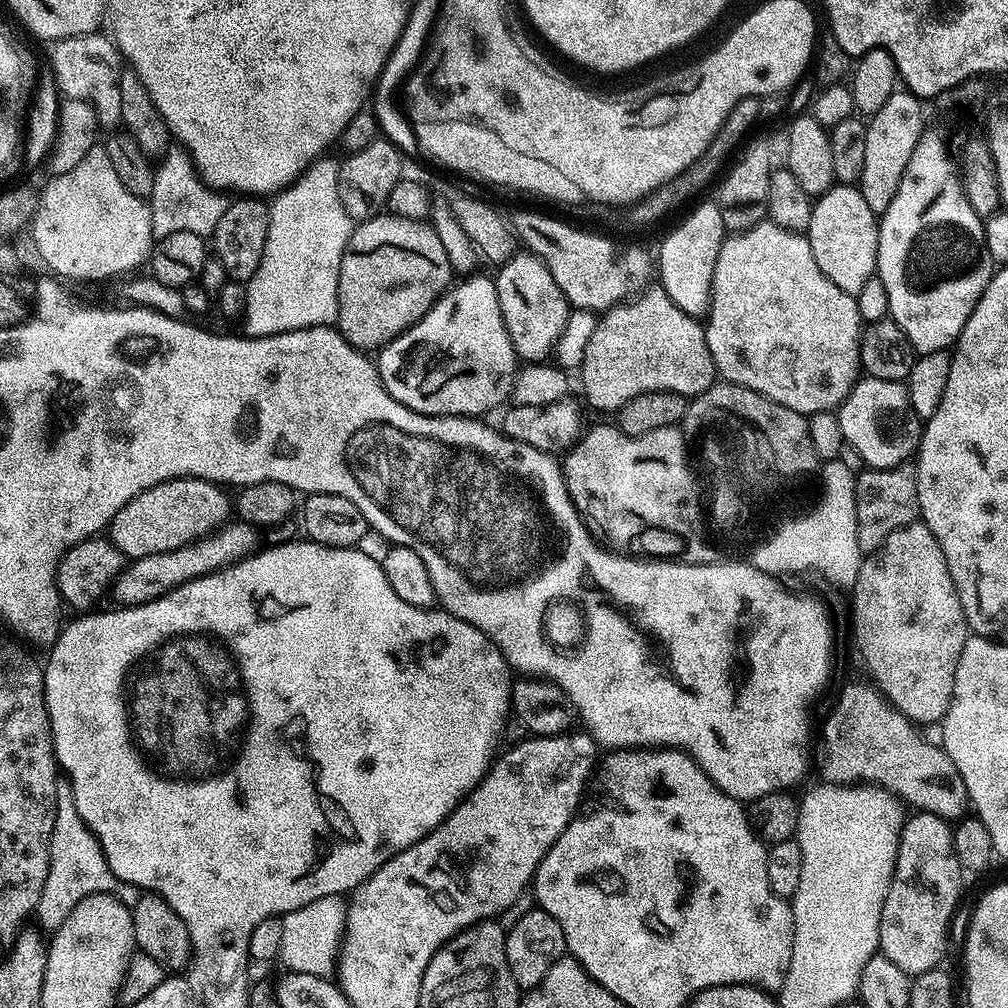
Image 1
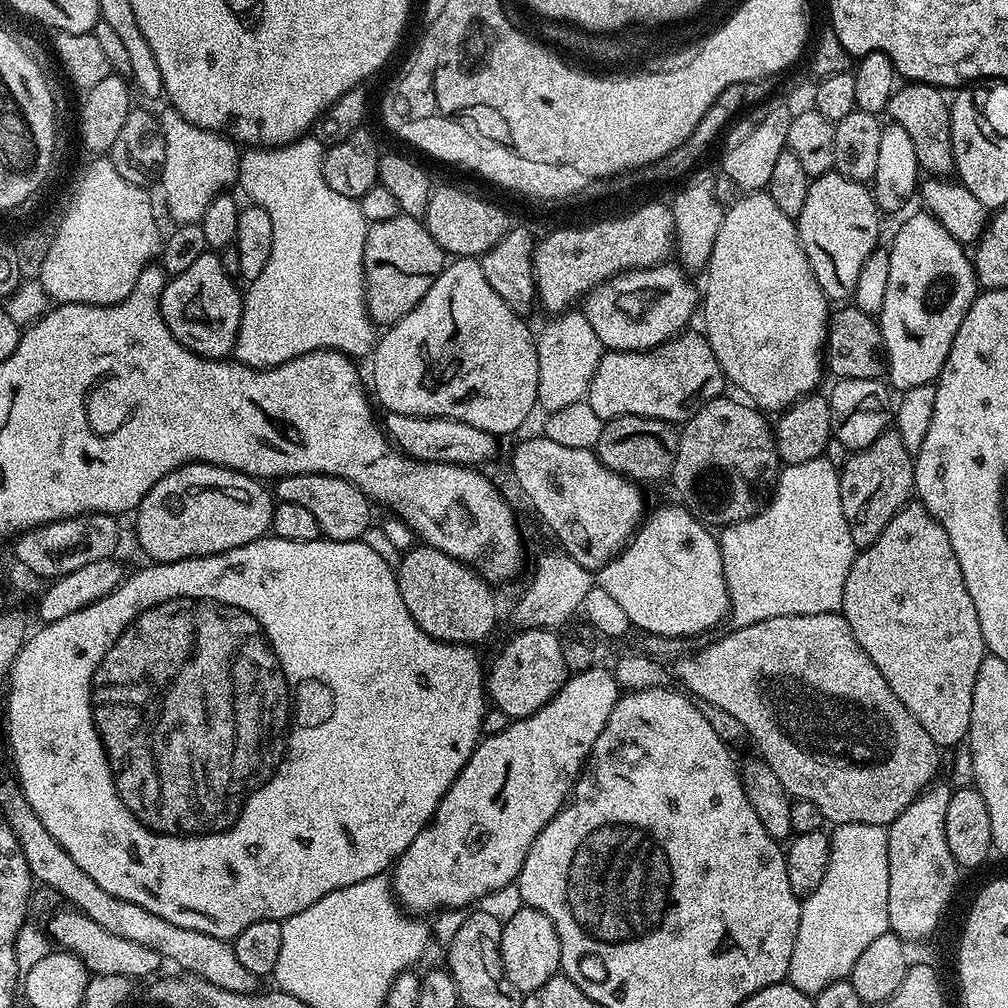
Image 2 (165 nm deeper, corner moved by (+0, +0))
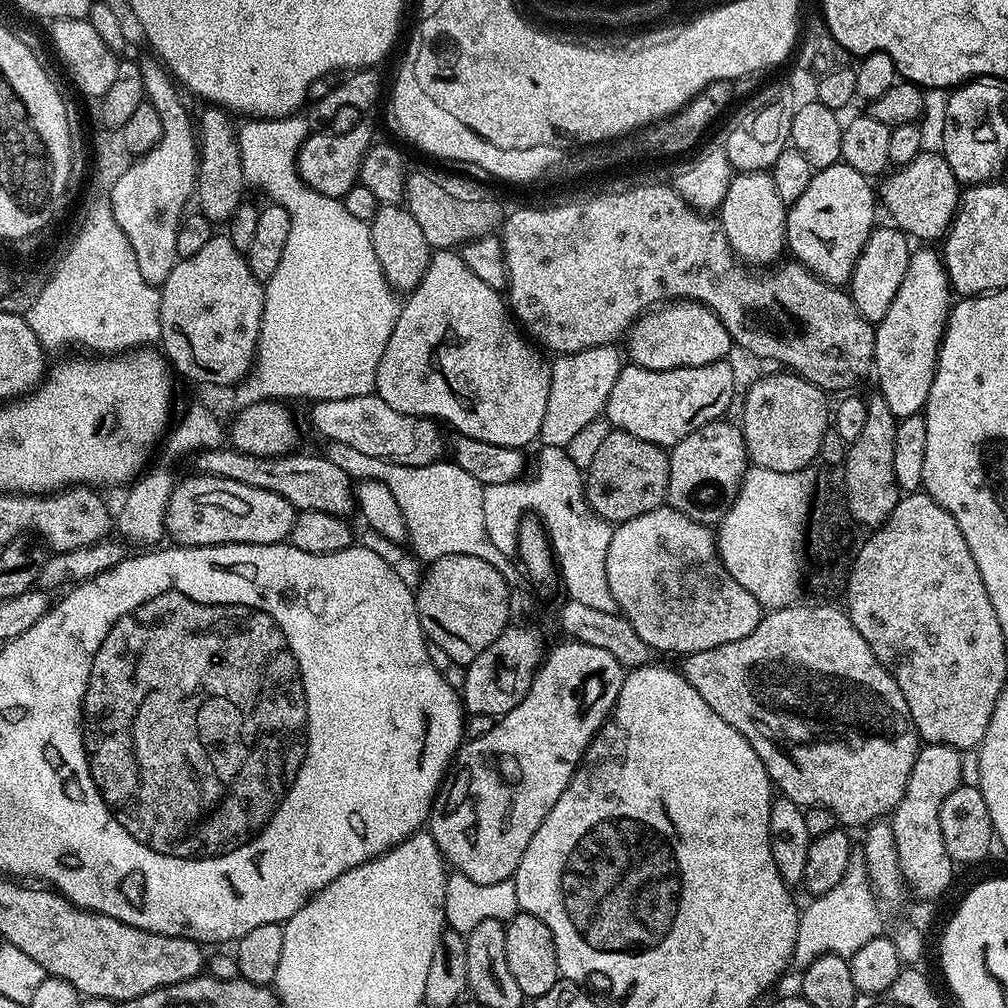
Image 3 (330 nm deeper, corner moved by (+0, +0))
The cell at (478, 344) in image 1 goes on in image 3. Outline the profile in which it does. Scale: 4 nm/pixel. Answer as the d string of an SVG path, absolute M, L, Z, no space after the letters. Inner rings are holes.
M441 249L433 255L420 285L407 293L403 301L398 318L394 322L394 330L390 334L390 342L386 342L386 350L382 350L382 362L378 362L374 392L382 398L382 402L386 402L386 406L407 416L427 416L437 422L443 422L449 429L450 427L457 428L455 431L461 436L469 436L494 446L524 450L527 449L526 446L532 439L535 441L539 437L542 418L546 418L546 402L550 398L550 378L552 377L549 361L547 359L544 361L531 346L533 347L526 339L525 333L514 323L505 297L490 286L486 286L486 282L482 282L482 278L478 278L470 270L459 253Z

